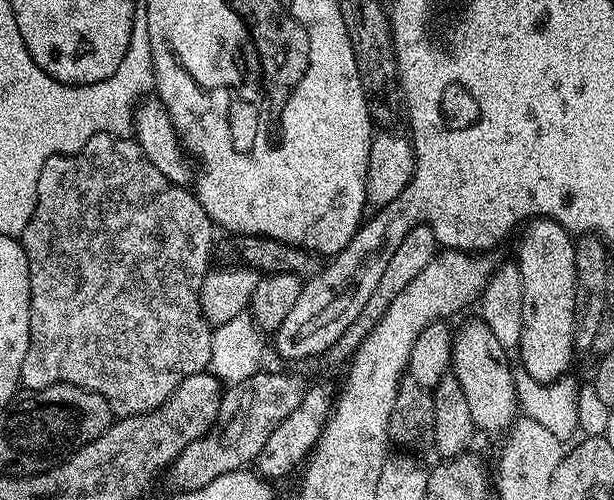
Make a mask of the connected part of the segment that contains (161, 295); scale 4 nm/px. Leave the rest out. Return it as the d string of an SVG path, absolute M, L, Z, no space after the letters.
M100 133L91 138L82 149L47 159L39 175L37 206L23 234L31 283L31 327L27 359L23 359L21 385L29 391L46 389L52 385L74 385L103 395L103 399L107 399L107 403L113 408L114 414L122 418L146 413L159 407L177 390L179 383L187 379L187 375L206 372L211 359L214 326L210 325L209 320L203 315L199 291L203 287L203 279L211 268L209 256L215 253L213 232L214 223L207 215L207 211L203 211L196 192L171 183L171 179L167 179L167 175L163 175L163 171L159 171L155 163L147 160L137 146L136 140L111 133Z

